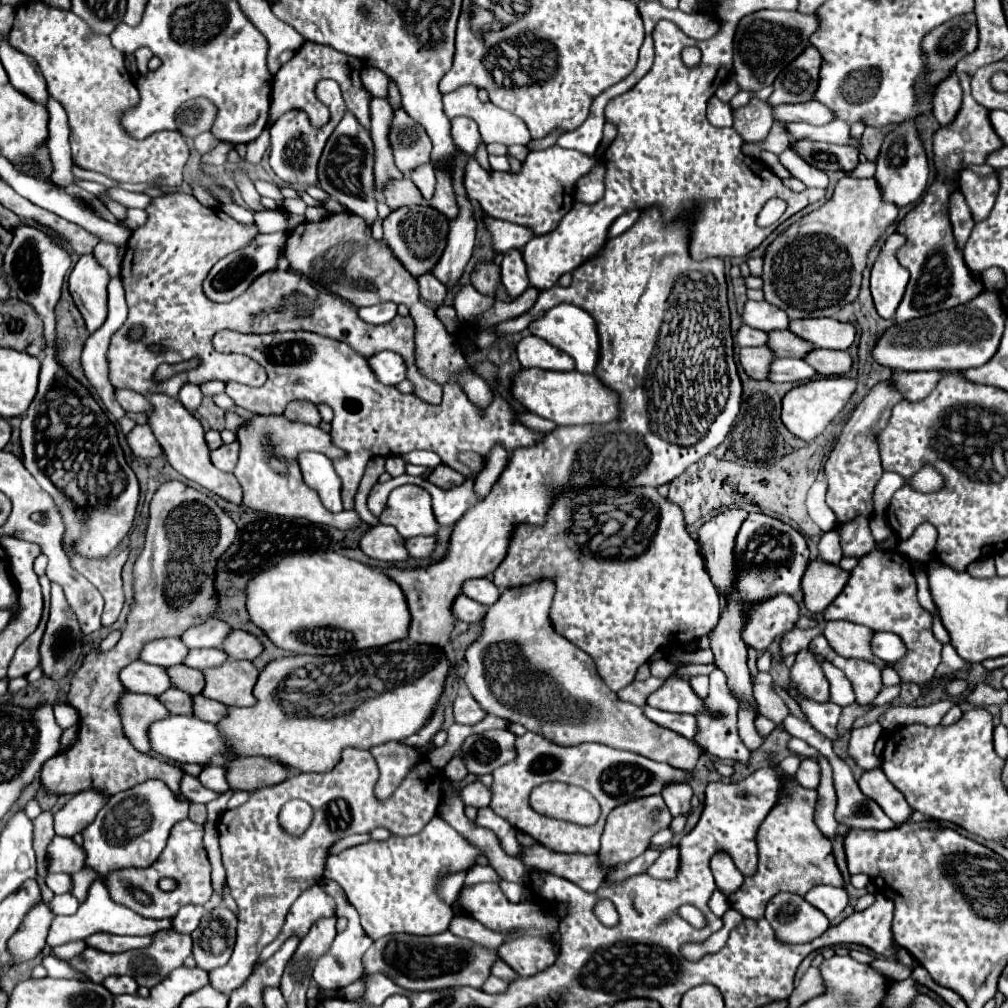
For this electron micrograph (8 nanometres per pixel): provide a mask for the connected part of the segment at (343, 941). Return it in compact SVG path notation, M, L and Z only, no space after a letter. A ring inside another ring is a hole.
M324 879L324 881L320 883L320 887L322 887L330 897L334 897L334 901L336 901L336 915L348 919L346 931L340 933L340 935L336 935L336 939L334 939L330 951L328 951L322 959L318 959L318 963L316 963L316 967L314 967L314 973L312 973L314 981L318 983L318 987L320 987L322 991L332 991L332 993L334 993L334 991L346 987L348 983L352 983L352 979L358 979L358 975L362 975L362 955L364 955L364 951L372 945L372 941L370 941L368 935L364 935L362 925L360 925L358 911L356 911L354 905L348 901L348 897L346 897L346 893L342 891L342 887L338 887L338 883L328 881L328 879Z

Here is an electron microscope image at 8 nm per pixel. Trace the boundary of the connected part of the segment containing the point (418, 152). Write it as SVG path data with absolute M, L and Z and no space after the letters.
M402 107L394 109L388 139L394 153L394 163L404 175L410 175L418 165L430 163L432 141L424 127L416 123Z

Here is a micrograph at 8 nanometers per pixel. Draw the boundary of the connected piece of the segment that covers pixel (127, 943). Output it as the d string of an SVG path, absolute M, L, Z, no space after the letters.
M96 933L85 939L87 946L107 953L120 953L131 949L145 948L152 937L120 937L109 933Z

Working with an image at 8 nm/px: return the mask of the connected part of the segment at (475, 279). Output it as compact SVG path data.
M478 263L474 275L471 275L471 284L476 287L476 291L486 293L490 297L496 295L496 287L500 285L500 269L494 263Z

